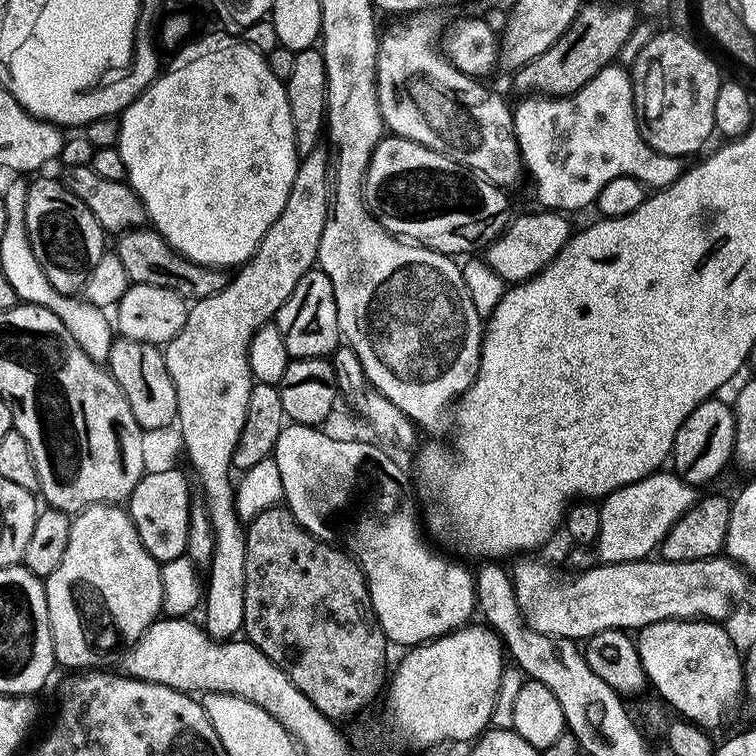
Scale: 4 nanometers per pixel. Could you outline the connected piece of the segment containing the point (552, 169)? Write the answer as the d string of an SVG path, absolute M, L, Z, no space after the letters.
M609 66L602 69L597 76L590 78L590 82L586 82L586 86L582 86L582 90L578 90L573 96L557 96L549 98L539 94L533 95L531 98L524 98L520 105L515 105L512 121L514 122L514 130L516 131L516 141L518 142L518 150L522 161L523 171L526 176L532 179L532 188L536 191L536 200L541 209L544 210L563 210L565 213L572 214L575 208L584 208L595 205L598 194L602 190L602 186L606 186L606 182L610 182L610 178L618 178L619 176L629 176L638 182L642 182L645 189L659 190L669 188L677 178L686 170L685 165L675 156L667 156L658 150L654 150L644 140L642 131L642 121L636 111L636 103L634 102L634 90L632 89L632 77L627 67Z

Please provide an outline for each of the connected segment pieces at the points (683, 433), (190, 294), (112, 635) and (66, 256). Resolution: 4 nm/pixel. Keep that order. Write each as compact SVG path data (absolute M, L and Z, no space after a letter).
M720 398L704 400L688 415L686 422L674 438L671 467L677 476L693 486L708 484L733 459L736 451L736 414L731 403L723 404Z
M151 227L132 228L128 232L119 233L115 240L114 251L118 258L122 258L122 266L126 266L126 274L133 284L166 286L166 290L174 290L189 302L210 298L228 285L230 276L227 271L207 268L204 264L186 258L182 253L174 251L159 232Z
M92 504L89 508L84 508L81 512L75 513L72 516L72 525L70 526L70 542L66 542L66 555L62 557L62 562L58 562L58 567L55 568L54 574L50 574L44 580L44 593L46 594L46 606L48 607L48 617L52 620L50 622L50 630L52 631L52 641L54 642L54 654L56 655L56 662L57 665L64 670L96 670L99 669L101 666L108 666L112 659L119 657L121 654L128 652L129 649L133 648L136 643L142 638L144 632L148 627L150 627L153 622L161 615L161 608L163 606L163 584L162 584L162 574L160 573L161 570L161 561L155 560L152 555L148 553L146 550L146 546L142 546L142 538L138 538L138 530L134 526L134 522L128 516L127 511L123 507L117 506L115 504Z
M59 179L36 180L28 185L28 197L26 198L26 230L29 232L29 246L33 248L34 257L41 263L46 278L56 287L57 291L76 294L83 289L86 278L94 266L98 266L98 258L106 250L106 233L100 227L98 218L86 210L86 206Z

